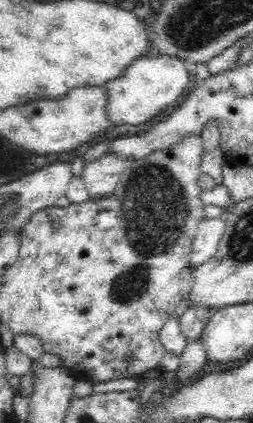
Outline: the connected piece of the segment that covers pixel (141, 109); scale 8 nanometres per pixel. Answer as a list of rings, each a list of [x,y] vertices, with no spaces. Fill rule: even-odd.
[[[168,55],[137,58],[118,78],[104,84],[106,88],[106,118],[112,126],[137,126],[156,116],[166,106],[179,103],[188,92],[193,76],[178,57]]]

